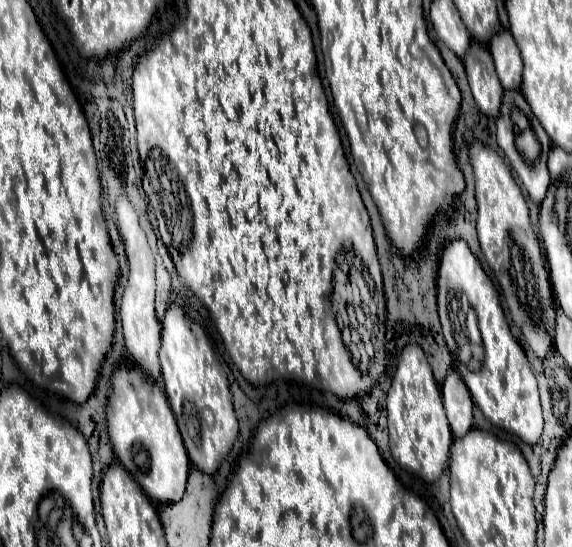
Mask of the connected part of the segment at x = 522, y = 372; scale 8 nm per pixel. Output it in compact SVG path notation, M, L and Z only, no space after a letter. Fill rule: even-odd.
M463 240L449 242L441 254L441 264L439 264L439 318L443 322L443 334L447 334L447 324L449 312L447 312L447 302L453 292L461 292L469 298L471 308L475 310L479 318L479 332L483 338L483 350L485 350L485 360L483 368L479 372L461 372L473 402L479 406L483 416L507 430L519 436L525 444L537 444L541 432L543 432L543 416L541 416L541 404L539 404L539 392L537 392L537 380L531 372L531 366L525 358L523 348L519 342L511 336L501 302L499 302L499 292L495 290L491 278L481 270L477 258L471 254L469 246Z

